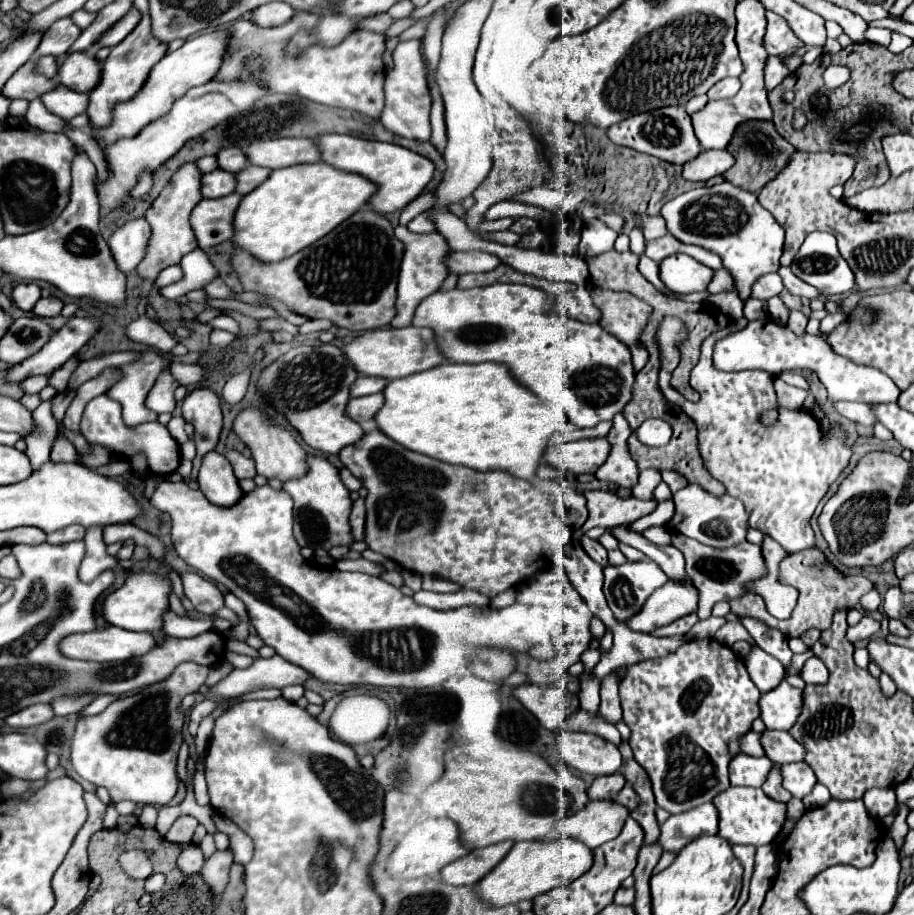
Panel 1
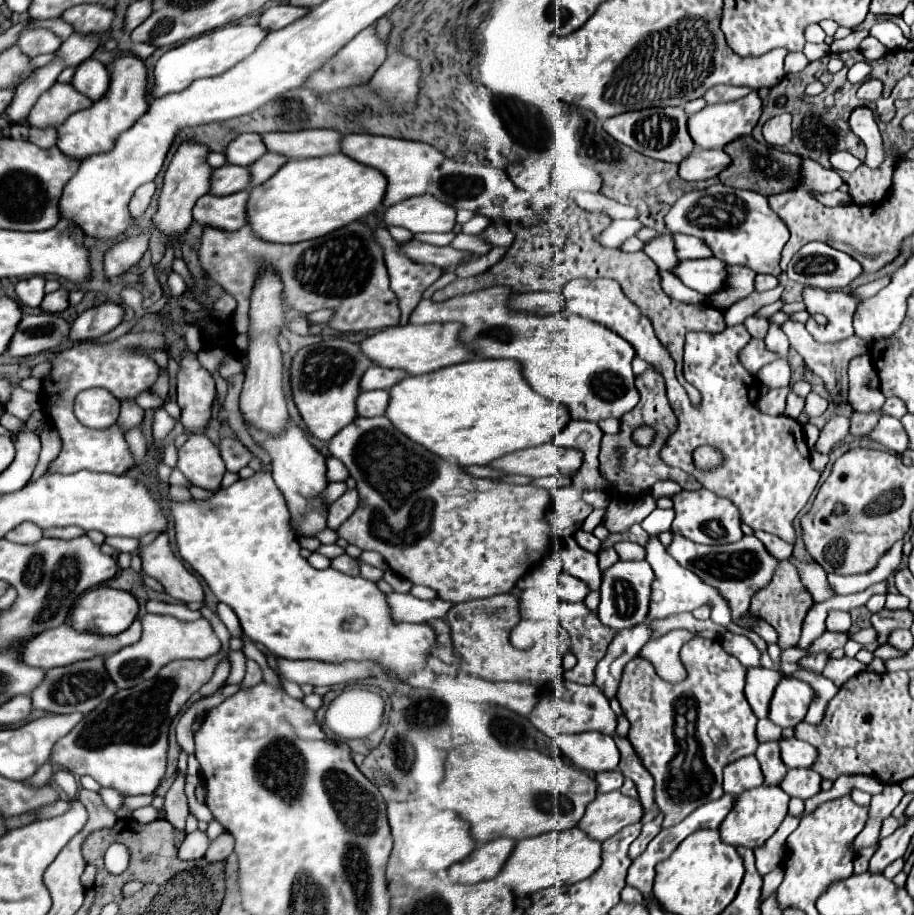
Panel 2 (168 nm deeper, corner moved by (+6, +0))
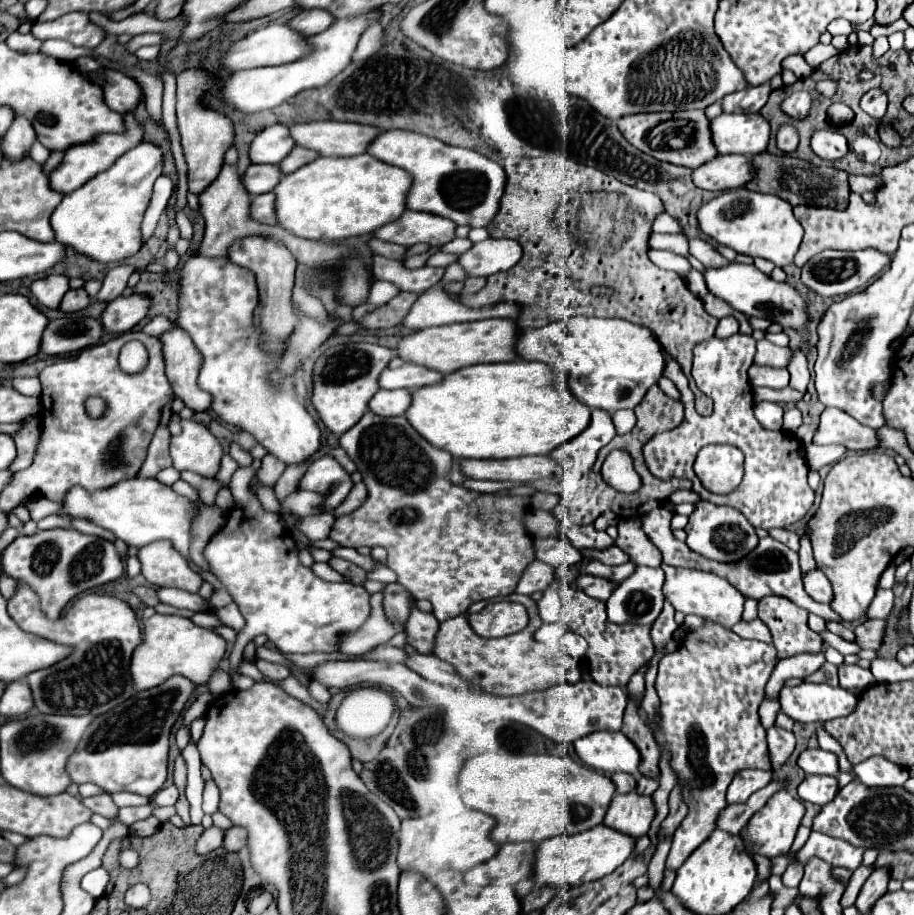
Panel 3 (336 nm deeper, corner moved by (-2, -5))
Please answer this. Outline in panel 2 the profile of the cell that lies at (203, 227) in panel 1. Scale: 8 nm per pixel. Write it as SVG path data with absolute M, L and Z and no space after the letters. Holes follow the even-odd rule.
M242 190L230 196L204 194L194 206L194 220L202 226L238 230L246 224L246 202L250 192Z

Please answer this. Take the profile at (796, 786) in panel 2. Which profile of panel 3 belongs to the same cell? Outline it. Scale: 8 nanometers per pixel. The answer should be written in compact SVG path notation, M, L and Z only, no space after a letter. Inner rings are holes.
M806 777L800 785L798 785L798 795L802 801L810 801L816 805L826 805L834 799L838 791L838 781L836 777Z

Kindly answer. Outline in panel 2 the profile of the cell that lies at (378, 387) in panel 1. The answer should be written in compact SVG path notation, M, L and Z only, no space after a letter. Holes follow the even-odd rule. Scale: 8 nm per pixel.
M370 366L366 370L366 374L360 380L360 388L362 390L388 390L394 384L398 384L400 380L404 380L408 374L402 370L394 370L394 368L382 368L382 366Z

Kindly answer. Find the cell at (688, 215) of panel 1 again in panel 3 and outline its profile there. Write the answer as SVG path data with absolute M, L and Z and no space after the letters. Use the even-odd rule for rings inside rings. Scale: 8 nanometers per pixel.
M730 189L704 203L698 209L698 229L720 245L734 249L738 255L762 257L772 261L776 267L792 263L804 235L802 225L792 215L790 203L780 197L748 189Z

